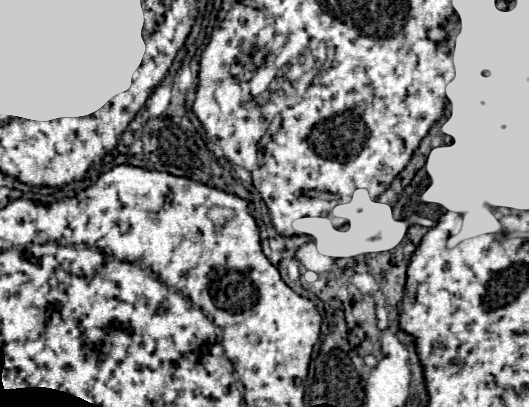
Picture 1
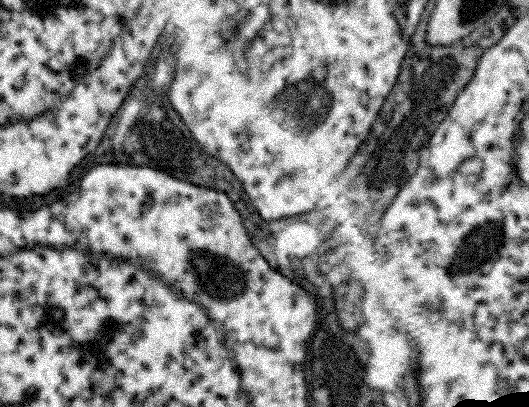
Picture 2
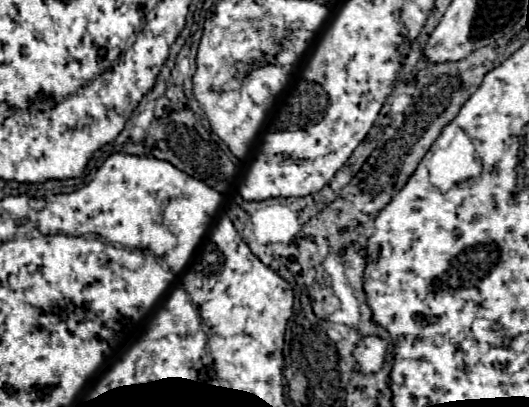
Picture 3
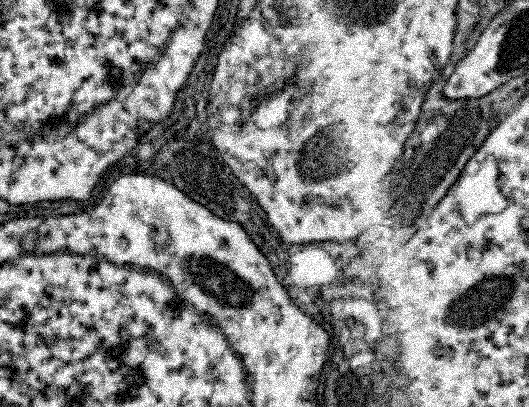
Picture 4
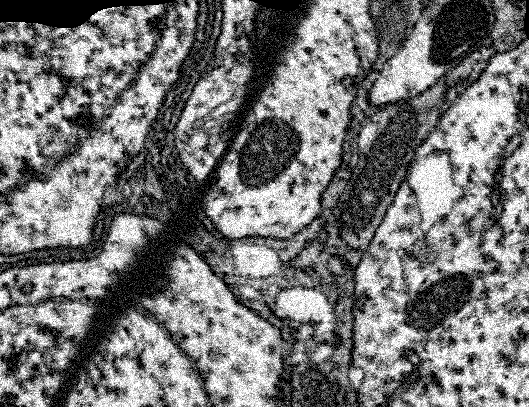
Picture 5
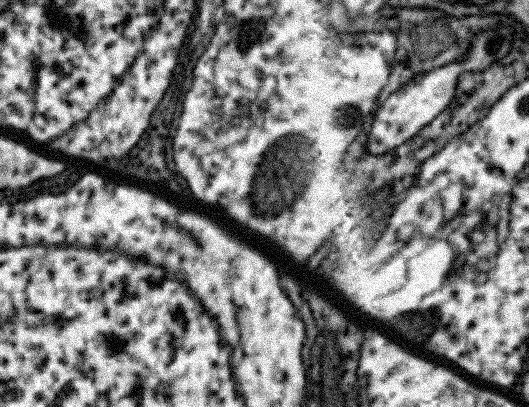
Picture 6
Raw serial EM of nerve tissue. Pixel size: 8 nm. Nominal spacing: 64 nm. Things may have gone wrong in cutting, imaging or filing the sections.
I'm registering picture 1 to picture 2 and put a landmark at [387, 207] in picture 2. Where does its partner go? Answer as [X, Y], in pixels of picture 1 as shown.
[412, 244]

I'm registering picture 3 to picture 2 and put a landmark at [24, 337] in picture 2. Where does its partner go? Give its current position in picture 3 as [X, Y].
[37, 326]

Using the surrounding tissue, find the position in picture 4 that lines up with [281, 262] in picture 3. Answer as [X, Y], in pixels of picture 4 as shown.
[320, 306]

